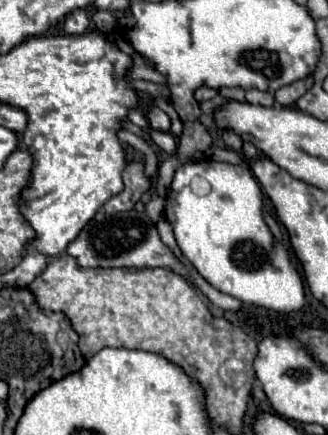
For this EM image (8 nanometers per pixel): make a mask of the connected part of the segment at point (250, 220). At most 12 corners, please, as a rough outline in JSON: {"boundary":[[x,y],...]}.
{"boundary":[[180,165],[166,199],[212,287],[276,313],[302,279],[248,169]]}

